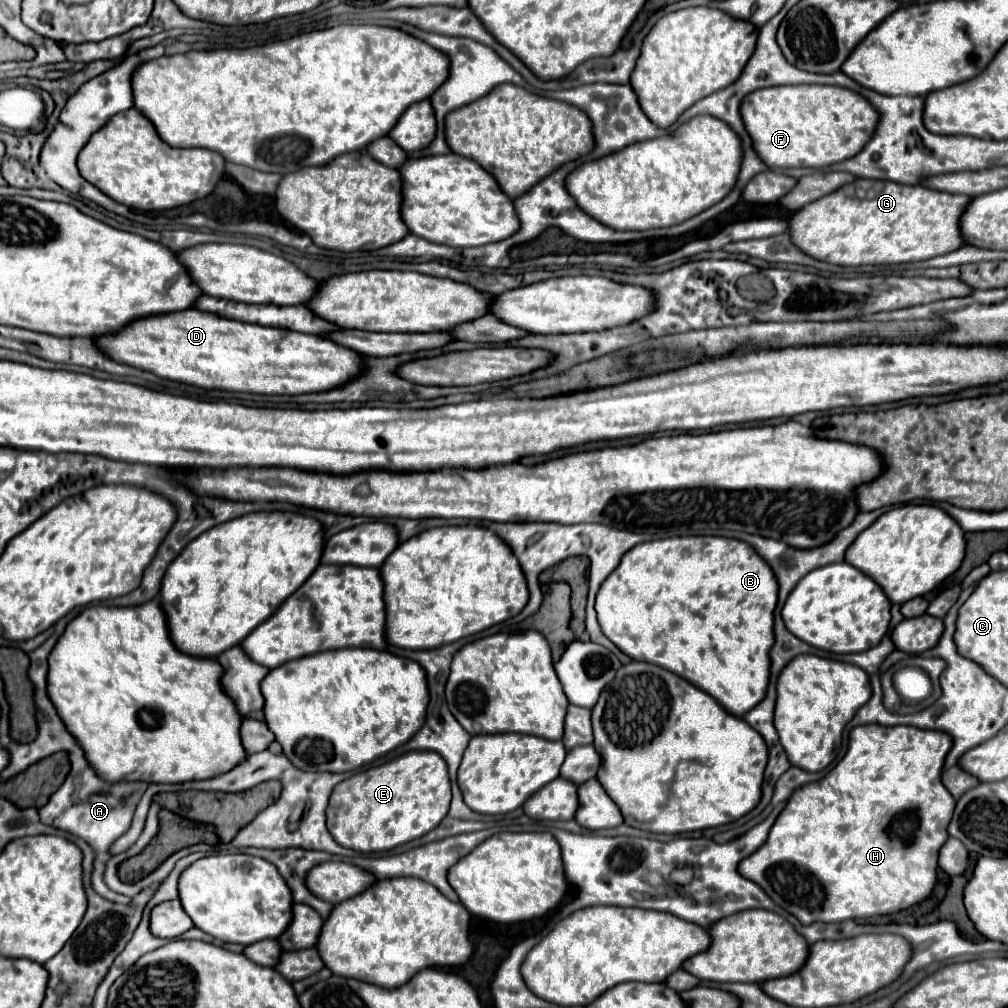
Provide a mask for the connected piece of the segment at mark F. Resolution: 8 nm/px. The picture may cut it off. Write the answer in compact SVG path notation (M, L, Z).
M785 85L753 91L741 105L753 147L769 167L829 167L855 157L873 137L879 113L859 93L831 85Z

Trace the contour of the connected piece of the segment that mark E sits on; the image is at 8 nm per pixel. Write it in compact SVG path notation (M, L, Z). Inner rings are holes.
M409 751L389 763L383 763L379 767L369 767L341 781L333 789L329 799L327 827L333 839L347 849L361 851L361 853L389 851L397 845L419 839L431 829L435 829L441 823L441 819L447 815L449 803L451 803L451 783L449 783L447 765L443 757L433 751Z

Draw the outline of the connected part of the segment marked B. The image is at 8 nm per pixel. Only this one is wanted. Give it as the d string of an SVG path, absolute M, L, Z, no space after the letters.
M695 535L669 537L669 539L639 543L629 553L625 553L619 567L603 581L603 585L597 593L595 611L597 611L597 619L599 619L599 625L601 625L601 631L605 633L605 637L611 639L625 655L629 655L631 659L637 659L637 661L655 663L663 669L669 669L669 671L677 673L679 677L689 679L693 685L697 685L699 689L709 693L713 699L717 699L729 713L733 713L737 717L743 717L749 709L753 709L759 701L763 701L763 697L767 693L769 675L771 675L771 671L769 671L771 669L769 651L775 643L773 611L775 611L775 605L777 605L777 591L779 591L779 585L777 585L773 569L769 569L767 561L749 543L739 541L739 539L729 539L729 537L695 537Z

